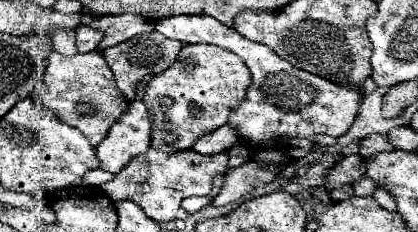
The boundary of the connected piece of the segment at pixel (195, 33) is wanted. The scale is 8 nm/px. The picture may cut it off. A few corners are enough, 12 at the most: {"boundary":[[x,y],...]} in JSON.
{"boundary":[[211,16],[155,30],[223,46],[253,74],[229,116],[253,146],[343,136],[363,94],[299,70]]}

